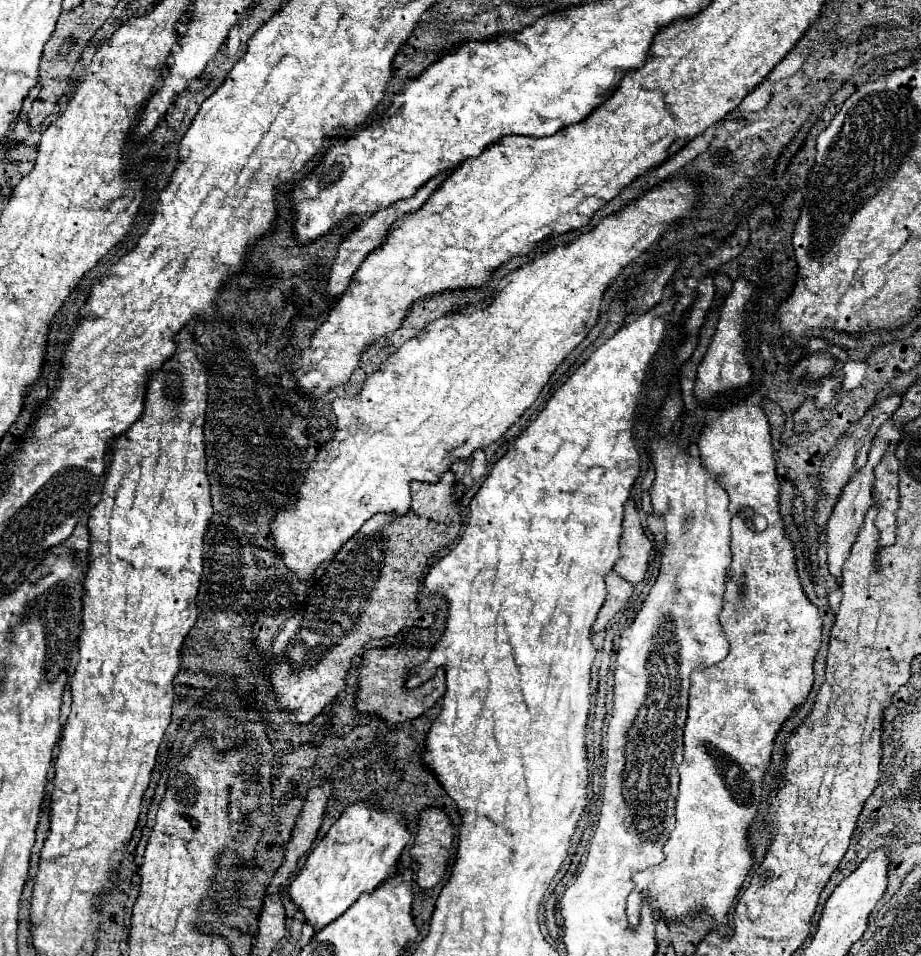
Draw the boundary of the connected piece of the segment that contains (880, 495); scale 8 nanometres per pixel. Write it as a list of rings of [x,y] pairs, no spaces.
[[[889,444],[881,462],[875,466],[875,482],[873,482],[873,504],[877,506],[875,526],[879,530],[879,548],[895,544],[895,512],[899,508],[899,492],[897,492],[897,470],[899,460],[895,458],[897,444]]]

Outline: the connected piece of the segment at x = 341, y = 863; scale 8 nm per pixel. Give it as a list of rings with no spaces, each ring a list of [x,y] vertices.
[[[371,798],[371,802],[351,804],[329,828],[327,836],[315,846],[303,870],[289,886],[289,896],[303,912],[305,922],[319,932],[351,908],[363,892],[373,892],[393,874],[399,854],[409,838],[411,836],[403,816],[379,810],[377,798]]]

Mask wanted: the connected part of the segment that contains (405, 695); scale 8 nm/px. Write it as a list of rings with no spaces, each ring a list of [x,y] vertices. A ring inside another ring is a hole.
[[[395,646],[395,648],[379,648],[379,650],[367,650],[363,654],[355,690],[355,708],[363,714],[375,714],[385,724],[399,724],[413,718],[419,718],[425,714],[441,696],[443,696],[443,676],[435,676],[423,686],[417,686],[415,690],[407,690],[403,682],[409,676],[409,670],[413,670],[419,662],[427,658],[427,648],[409,648],[409,646]],[[441,678],[441,684],[437,680]]]

